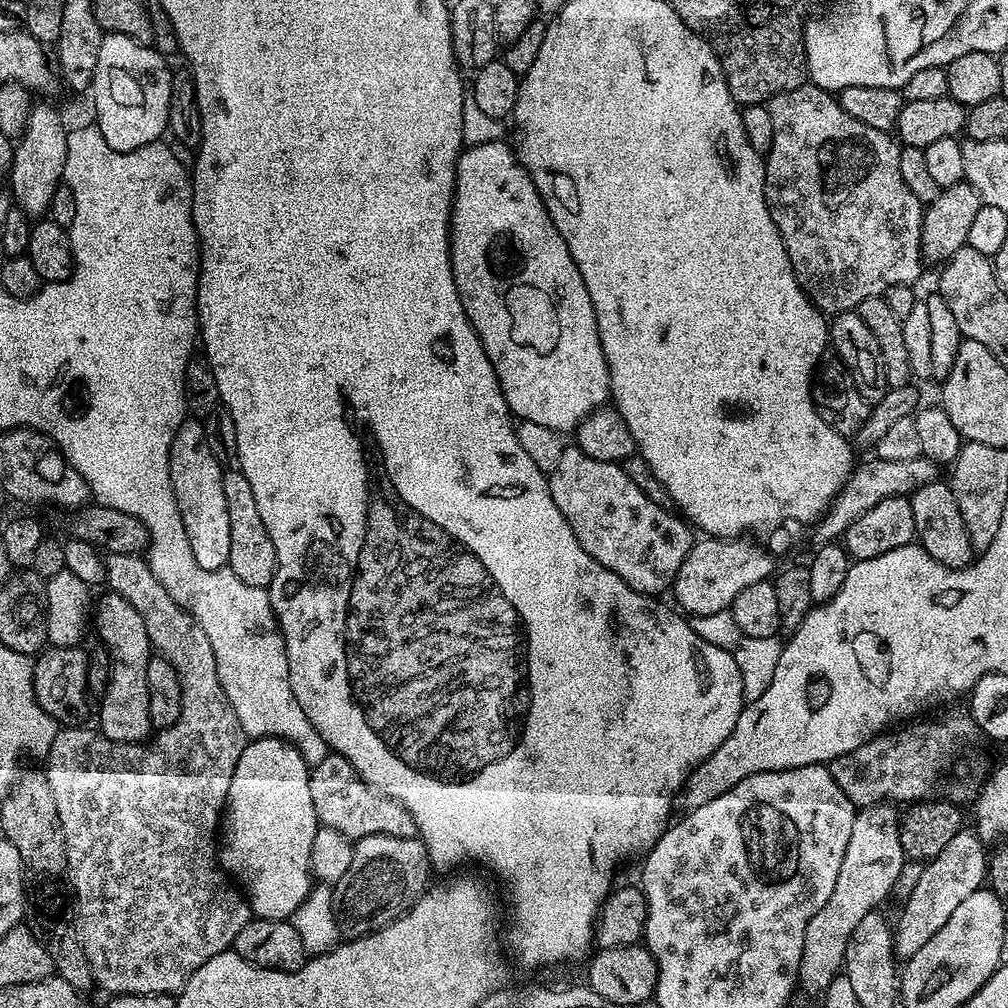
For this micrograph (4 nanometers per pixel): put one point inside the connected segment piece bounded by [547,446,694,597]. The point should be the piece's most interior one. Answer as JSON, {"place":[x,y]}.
{"place":[644,543]}

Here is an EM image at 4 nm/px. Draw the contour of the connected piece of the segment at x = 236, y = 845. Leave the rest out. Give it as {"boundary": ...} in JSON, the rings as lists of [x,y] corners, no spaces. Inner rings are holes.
{"boundary":[[[273,736],[249,739],[242,750],[242,758],[238,758],[238,766],[234,766],[228,803],[222,813],[218,864],[229,877],[238,881],[239,887],[246,893],[253,917],[287,920],[298,906],[302,906],[302,902],[306,902],[314,887],[310,850],[314,846],[317,827],[314,802],[310,798],[310,765],[304,761],[302,754],[289,741]]]}

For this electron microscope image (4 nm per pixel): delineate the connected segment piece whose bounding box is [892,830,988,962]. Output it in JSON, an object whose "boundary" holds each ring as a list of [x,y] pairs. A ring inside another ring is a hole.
{"boundary":[[[962,830],[958,834],[954,834],[954,838],[950,838],[950,842],[947,844],[946,850],[942,850],[942,854],[938,854],[921,867],[918,882],[907,893],[908,901],[905,902],[900,917],[894,920],[892,951],[901,961],[907,962],[911,956],[918,954],[918,950],[922,950],[922,946],[926,946],[926,942],[930,942],[930,938],[934,938],[934,934],[938,934],[938,930],[942,930],[942,926],[946,926],[950,914],[954,914],[956,907],[966,898],[970,898],[970,894],[985,887],[988,856],[986,851],[984,852],[984,848],[986,848],[985,841],[981,840],[975,831]]]}

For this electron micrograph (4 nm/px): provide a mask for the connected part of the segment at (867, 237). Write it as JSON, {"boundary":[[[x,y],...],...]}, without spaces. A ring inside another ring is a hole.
{"boundary":[[[814,83],[803,84],[794,90],[777,92],[767,101],[770,110],[770,119],[774,125],[774,146],[766,157],[766,171],[764,174],[764,197],[766,206],[770,210],[770,218],[774,218],[774,226],[778,226],[778,234],[786,246],[786,254],[790,258],[790,266],[794,270],[797,282],[802,291],[808,295],[809,300],[825,314],[837,312],[850,312],[859,309],[866,298],[883,296],[890,286],[899,284],[915,285],[920,271],[926,267],[926,261],[920,251],[922,246],[922,222],[924,221],[925,205],[914,198],[911,190],[906,190],[906,182],[902,178],[902,170],[898,170],[898,158],[901,145],[889,133],[874,130],[874,126],[866,126],[866,122],[858,122],[842,110],[839,99],[829,94],[825,88],[819,88]]]}

